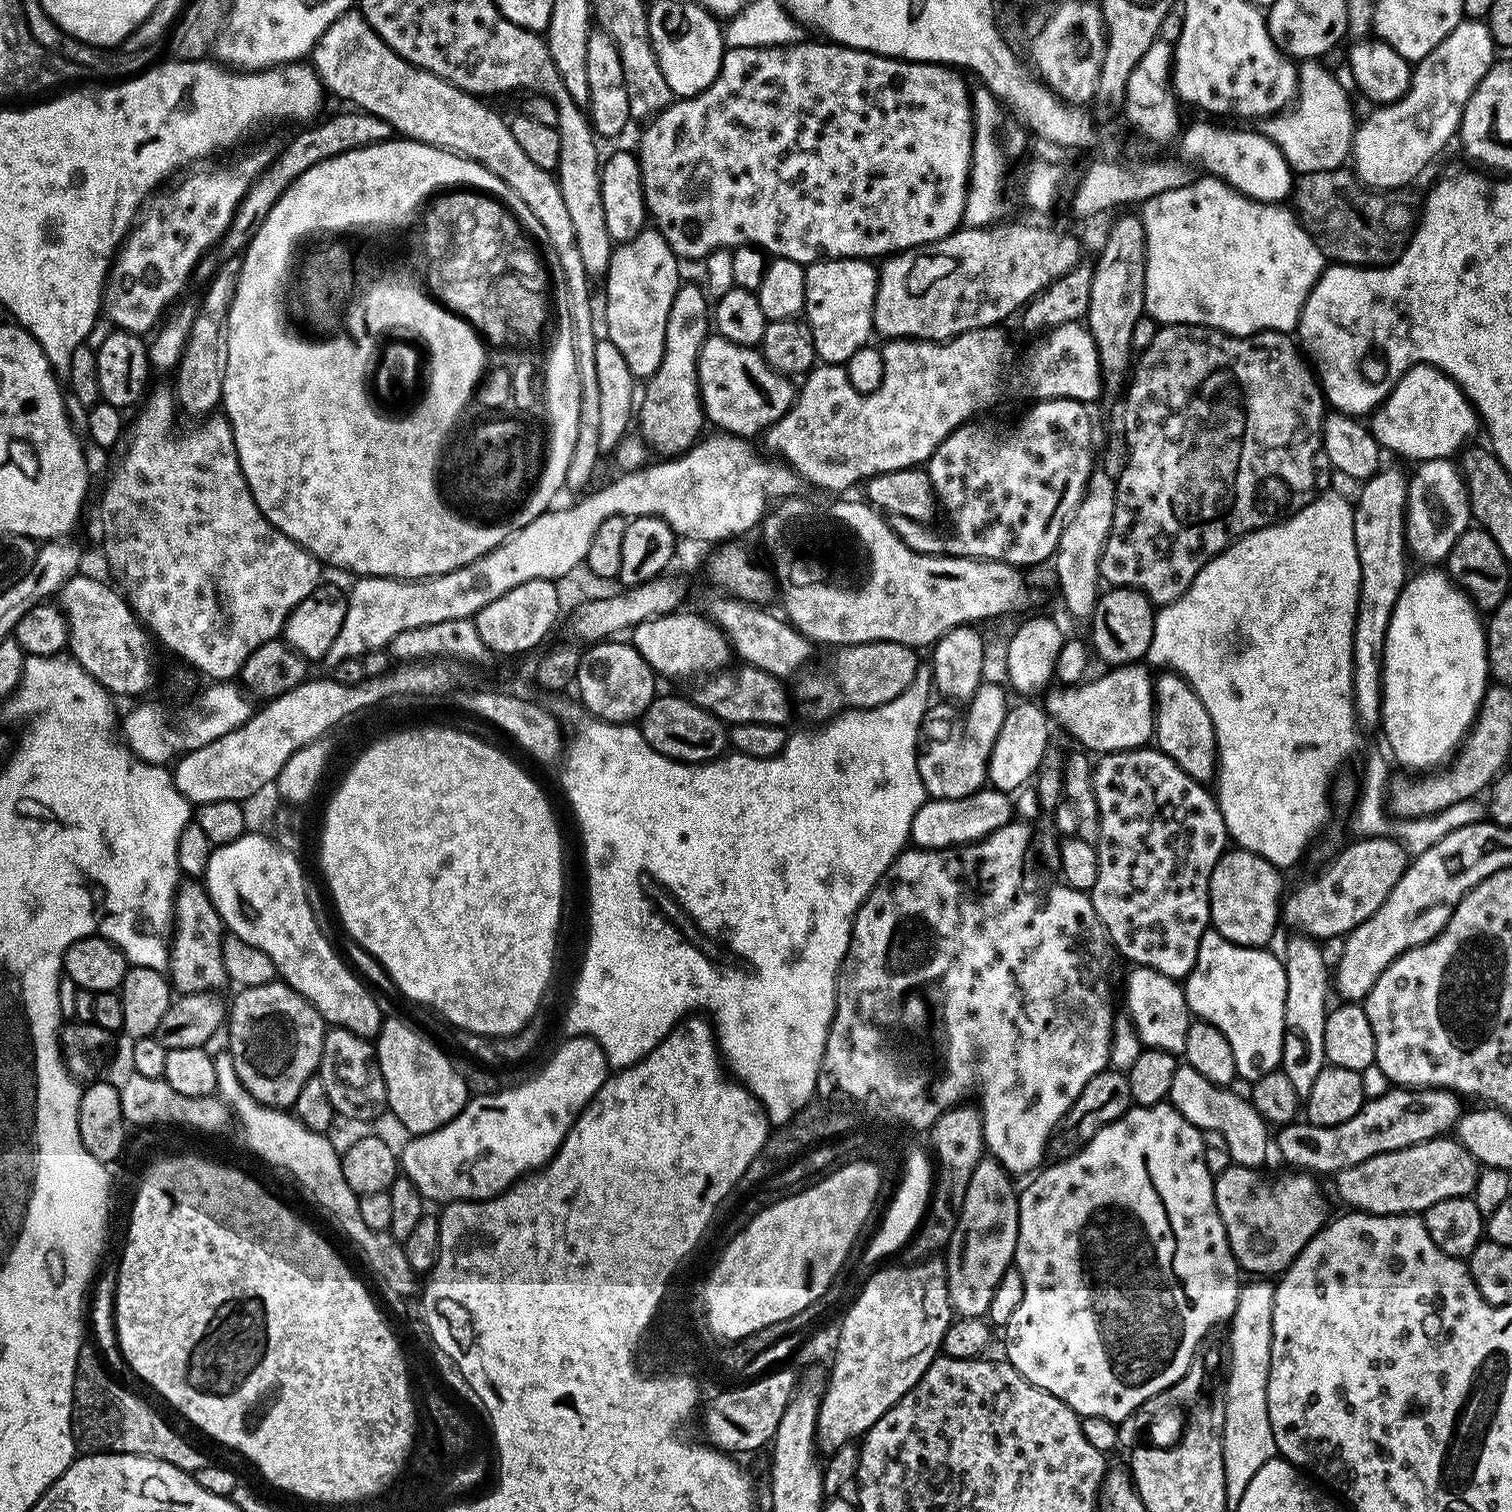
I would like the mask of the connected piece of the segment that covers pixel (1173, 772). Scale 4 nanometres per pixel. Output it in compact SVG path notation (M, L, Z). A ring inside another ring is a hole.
M1145 746L1135 749L1134 756L1137 756L1136 764L1140 768L1144 768L1148 764L1148 760L1152 760L1152 777L1145 782L1145 792L1136 792L1132 796L1132 800L1128 796L1121 798L1117 804L1101 807L1100 809L1100 840L1095 845L1097 852L1098 874L1097 882L1094 884L1090 895L1092 904L1100 913L1104 928L1108 931L1108 937L1112 939L1116 945L1119 955L1125 961L1133 960L1133 965L1153 968L1159 974L1166 975L1167 978L1183 982L1188 979L1190 970L1194 970L1194 962L1198 958L1198 942L1202 942L1202 934L1209 931L1212 915L1210 914L1210 874L1214 874L1214 866L1218 862L1218 858L1223 856L1230 844L1230 837L1224 819L1220 813L1220 807L1216 804L1215 795L1211 791L1208 792L1201 781L1190 778L1190 774L1186 774L1177 766L1165 752L1161 752L1155 746Z

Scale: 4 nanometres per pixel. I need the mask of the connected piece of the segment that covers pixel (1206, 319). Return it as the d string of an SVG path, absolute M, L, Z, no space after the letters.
M1207 174L1193 179L1191 184L1178 190L1166 190L1166 194L1158 194L1139 205L1138 215L1146 230L1146 294L1144 295L1144 311L1157 325L1165 324L1201 324L1207 328L1216 328L1219 332L1229 332L1232 336L1253 336L1255 332L1295 333L1296 324L1300 320L1300 311L1310 294L1310 290L1324 273L1326 261L1322 250L1310 238L1291 207L1279 204L1264 204L1261 200L1252 200L1238 190L1234 190L1223 180L1217 180Z

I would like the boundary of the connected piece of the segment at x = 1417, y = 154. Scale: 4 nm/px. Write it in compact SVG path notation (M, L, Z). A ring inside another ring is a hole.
M1461 20L1426 58L1422 58L1412 69L1412 81L1408 92L1402 99L1393 104L1382 104L1373 107L1372 113L1364 121L1355 125L1352 133L1352 151L1350 164L1357 180L1366 188L1373 190L1400 190L1411 180L1416 180L1424 172L1424 167L1447 146L1453 143L1460 130L1460 119L1464 113L1470 94L1482 82L1484 75L1492 69L1494 57L1498 52L1487 23L1484 20Z

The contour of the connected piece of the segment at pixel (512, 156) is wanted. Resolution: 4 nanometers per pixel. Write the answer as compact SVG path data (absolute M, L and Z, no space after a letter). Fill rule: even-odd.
M349 10L340 15L337 20L330 22L330 26L318 38L315 48L310 53L310 63L320 76L321 85L329 93L332 92L340 100L345 100L345 105L353 109L369 112L372 116L382 118L401 137L417 140L419 144L429 144L435 148L444 148L448 152L457 152L467 160L478 162L490 174L502 178L526 206L542 222L542 230L546 230L548 239L547 247L552 248L556 255L556 264L560 267L560 276L564 279L564 296L568 299L566 315L570 318L572 327L570 334L574 338L574 360L578 362L578 378L580 379L580 405L578 406L578 439L574 442L574 454L570 454L570 466L566 470L565 485L570 489L587 489L588 483L592 480L592 471L596 468L596 462L602 458L598 446L598 430L600 429L600 407L598 395L598 374L594 363L594 346L598 339L598 324L592 321L592 290L588 286L590 277L582 264L581 251L578 250L578 243L575 242L573 221L570 219L569 211L566 210L565 201L562 198L562 191L559 190L559 182L552 172L542 170L542 166L534 166L530 157L518 147L514 139L509 121L503 120L492 108L487 108L481 97L472 95L471 92L464 92L458 86L438 78L438 74L430 74L430 70L422 70L406 58L402 58L366 22L366 18L359 10Z

